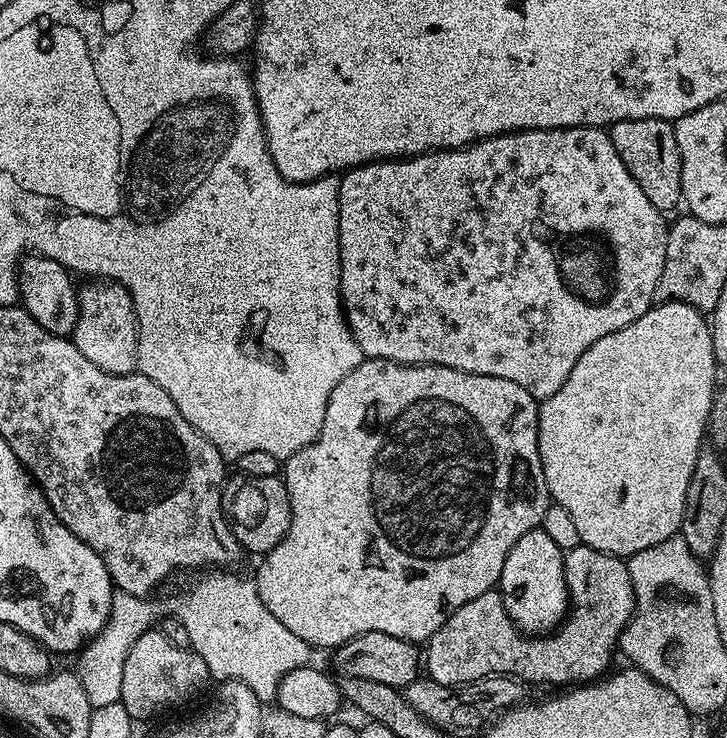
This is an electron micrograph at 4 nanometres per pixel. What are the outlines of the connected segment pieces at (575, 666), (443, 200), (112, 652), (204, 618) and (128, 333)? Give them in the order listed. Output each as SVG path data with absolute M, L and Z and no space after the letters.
M580 543L578 547L565 551L564 581L568 587L568 615L557 631L542 636L529 636L516 627L514 621L506 614L506 606L499 591L478 594L474 602L466 602L466 606L450 614L448 621L435 632L431 640L427 641L427 679L442 682L442 686L454 686L469 684L487 676L511 674L525 685L549 684L550 687L556 688L552 690L599 681L609 671L608 663L611 662L612 655L617 655L622 630L626 630L630 618L636 612L636 595L630 582L630 570L621 557L602 554Z
M531 128L525 132L505 132L502 136L491 136L485 140L478 140L466 148L445 148L439 152L423 152L421 156L407 158L393 158L370 164L360 164L356 168L349 168L340 176L340 197L338 198L338 226L340 227L340 301L344 303L344 317L348 320L350 330L362 346L365 357L370 360L389 360L399 364L437 364L450 366L470 374L486 374L494 378L506 378L506 382L518 382L522 390L526 390L537 402L550 398L550 394L558 391L558 386L566 382L570 370L574 370L574 362L598 342L598 338L606 338L606 334L614 334L630 322L634 322L642 314L646 314L654 304L654 290L658 286L658 278L662 278L662 266L666 262L666 242L670 227L665 213L659 212L642 194L642 186L634 182L630 170L626 170L626 162L618 158L618 150L614 150L611 135L604 128Z
M113 591L106 626L96 635L96 639L84 645L75 657L77 660L74 671L82 682L82 691L85 692L92 709L120 702L122 669L126 667L126 654L130 654L130 646L134 646L134 642L138 642L138 638L149 631L161 616L162 611L160 612L160 604L156 598Z
M208 570L203 573L201 580L196 580L192 584L192 589L185 596L180 596L173 602L170 608L171 615L179 618L182 626L186 626L186 631L190 634L191 651L197 652L202 658L202 662L206 662L211 679L216 682L225 680L237 680L246 686L250 686L250 690L254 690L254 694L261 702L272 702L276 699L276 691L282 682L282 678L286 678L286 674L290 674L290 670L298 670L305 667L309 663L308 660L314 655L313 649L306 643L302 642L302 638L298 638L298 634L293 634L292 631L286 630L286 626L282 626L282 622L278 622L278 618L274 618L274 614L270 614L270 610L266 610L266 606L262 606L262 598L258 598L256 593L256 581L244 576L239 576L236 570Z
M88 282L79 289L80 309L78 322L70 337L74 346L82 350L82 355L90 358L94 366L110 374L125 376L137 371L138 330L136 311L132 305L132 295L127 288L115 282Z

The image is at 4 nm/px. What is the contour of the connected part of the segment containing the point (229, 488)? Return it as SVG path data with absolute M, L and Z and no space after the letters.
M235 475L227 477L222 494L224 517L228 520L228 525L232 527L234 538L240 543L245 553L263 554L274 550L274 546L282 542L292 517L290 498L283 479L279 475L266 478Z

